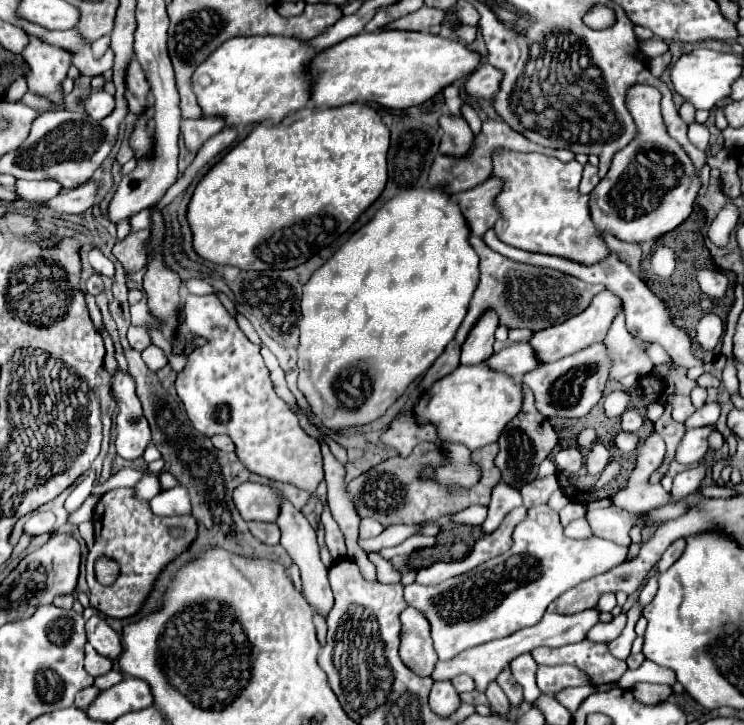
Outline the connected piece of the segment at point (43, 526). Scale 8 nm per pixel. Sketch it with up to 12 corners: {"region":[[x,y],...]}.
{"region":[[37,510],[25,524],[25,534],[53,532],[55,514]]}

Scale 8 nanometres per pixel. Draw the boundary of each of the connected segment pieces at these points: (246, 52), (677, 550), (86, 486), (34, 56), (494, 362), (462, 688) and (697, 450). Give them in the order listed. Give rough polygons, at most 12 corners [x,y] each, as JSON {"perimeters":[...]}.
{"perimeters":[[[237,36],[191,78],[203,118],[279,124],[309,102],[303,40]],[[683,538],[665,550],[659,560],[659,572],[665,572],[685,552]],[[95,474],[73,488],[65,500],[67,512],[73,512],[91,494]],[[31,40],[29,90],[61,104],[71,54]],[[531,346],[493,352],[487,366],[523,378],[539,366]],[[459,674],[451,684],[457,692],[475,688],[467,674]],[[715,426],[687,430],[677,460],[691,464],[707,454],[707,438]]]}

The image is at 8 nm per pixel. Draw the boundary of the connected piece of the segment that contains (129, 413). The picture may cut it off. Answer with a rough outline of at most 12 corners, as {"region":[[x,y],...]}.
{"region":[[101,328],[111,372],[111,394],[119,406],[117,454],[137,460],[151,430],[135,394],[131,374],[119,370],[115,346]]}

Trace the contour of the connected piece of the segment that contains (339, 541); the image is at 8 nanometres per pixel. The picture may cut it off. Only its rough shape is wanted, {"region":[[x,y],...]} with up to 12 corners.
{"region":[[325,505],[325,544],[335,560],[347,558],[345,536]]}

